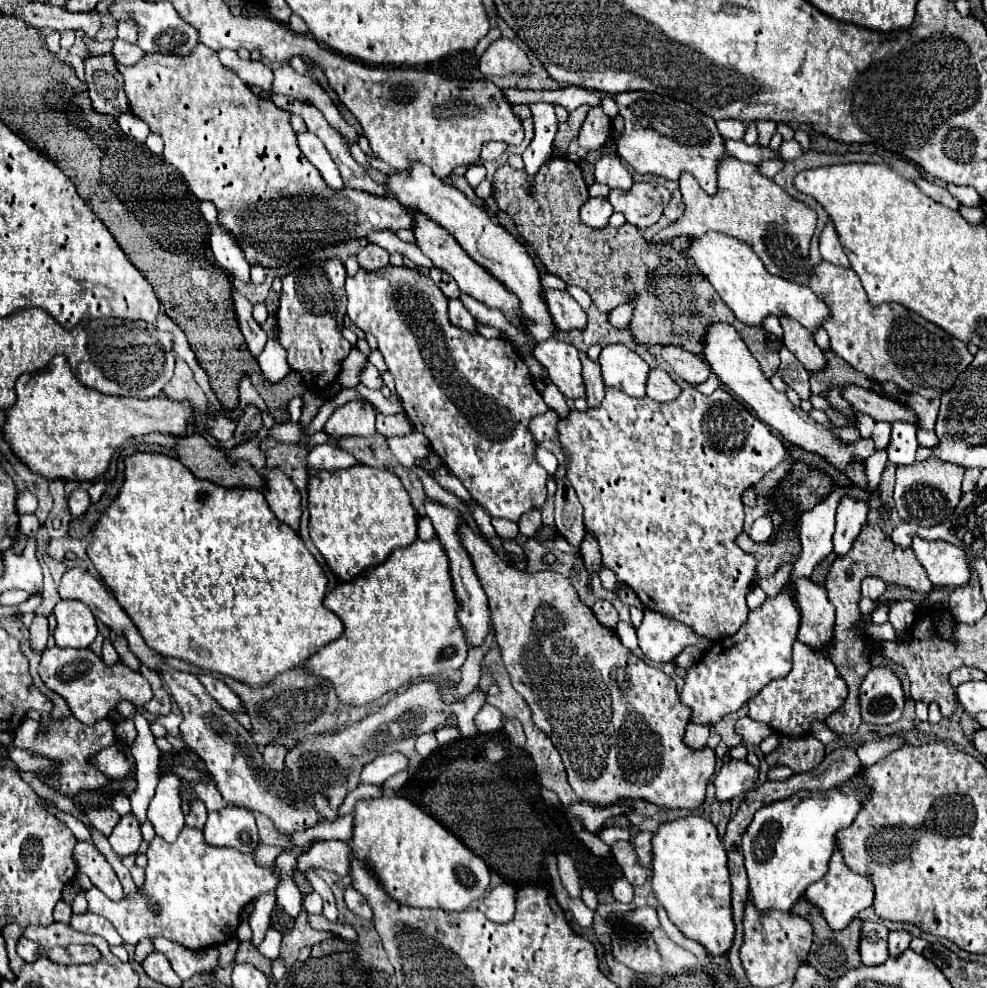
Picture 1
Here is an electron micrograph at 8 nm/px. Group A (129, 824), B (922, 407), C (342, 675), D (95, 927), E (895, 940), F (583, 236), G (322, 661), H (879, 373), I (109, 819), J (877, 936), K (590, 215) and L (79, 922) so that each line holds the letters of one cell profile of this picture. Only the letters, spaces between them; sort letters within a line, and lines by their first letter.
A
B
C G
D L
E
F
H
I
J
K

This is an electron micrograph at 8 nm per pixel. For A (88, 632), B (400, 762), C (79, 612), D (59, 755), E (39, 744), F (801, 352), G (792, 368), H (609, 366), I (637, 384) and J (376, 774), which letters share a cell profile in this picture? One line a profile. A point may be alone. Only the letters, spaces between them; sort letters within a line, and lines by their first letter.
A C
B J
D E
F
G
H I

